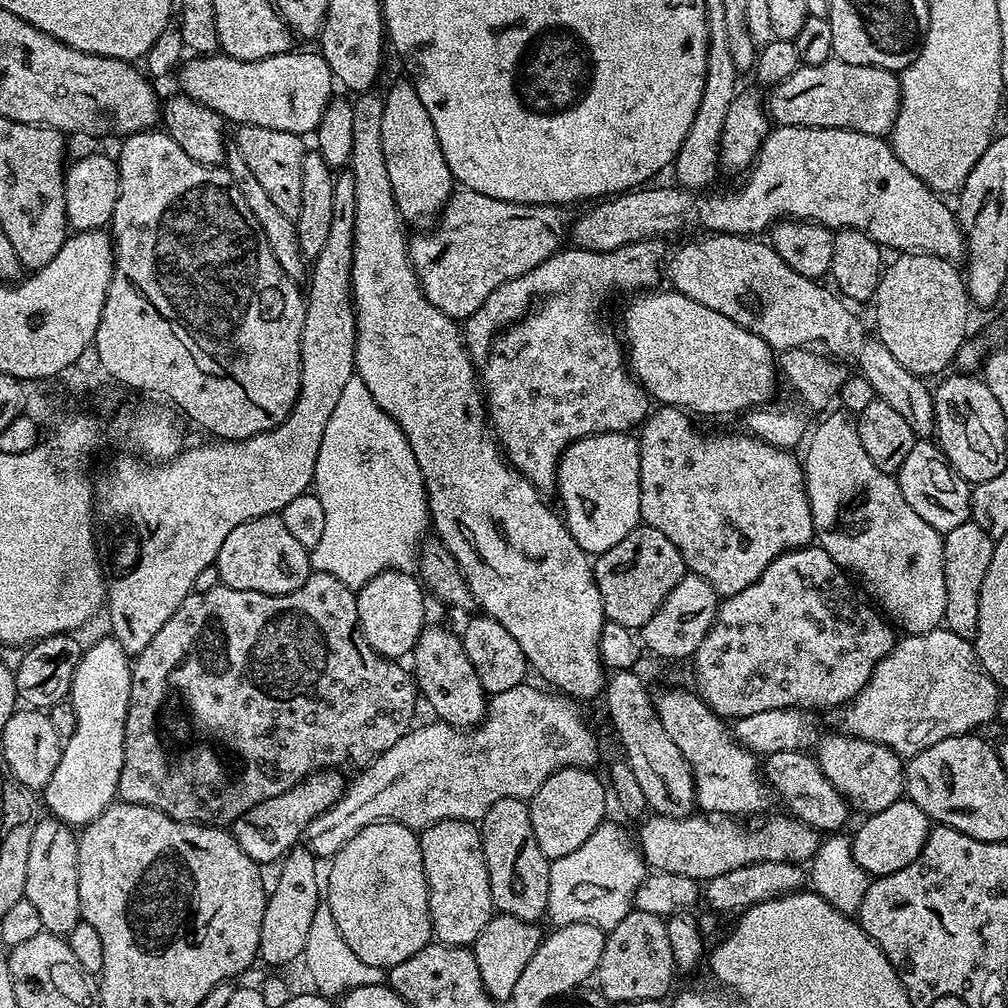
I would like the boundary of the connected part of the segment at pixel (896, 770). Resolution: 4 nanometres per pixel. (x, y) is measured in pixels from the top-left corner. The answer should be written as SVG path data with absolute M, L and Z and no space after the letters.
M839 734L824 736L814 748L814 755L822 774L842 794L853 809L860 814L871 814L894 806L905 795L904 769L905 761L894 750L869 740L859 740L857 736Z

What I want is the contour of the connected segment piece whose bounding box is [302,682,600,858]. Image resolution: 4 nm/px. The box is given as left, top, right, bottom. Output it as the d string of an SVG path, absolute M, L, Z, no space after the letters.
M531 682L514 686L514 690L502 690L487 701L484 718L475 728L465 731L452 724L435 722L413 727L390 750L376 757L356 777L351 777L344 793L314 822L308 824L302 837L303 843L317 858L331 858L362 830L380 820L389 820L413 830L423 830L443 820L483 820L486 810L502 798L518 798L529 801L532 795L554 774L563 768L588 768L600 756L600 744L586 721L580 717L577 705L571 699L553 694L543 687L535 688Z

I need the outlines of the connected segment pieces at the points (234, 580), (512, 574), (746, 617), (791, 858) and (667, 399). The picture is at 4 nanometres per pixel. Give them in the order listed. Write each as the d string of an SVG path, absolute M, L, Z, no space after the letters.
M279 515L254 518L250 522L242 522L242 526L238 526L234 530L230 530L230 534L226 538L226 542L222 542L222 550L218 550L218 558L216 559L214 567L218 570L220 583L223 587L233 588L234 590L254 590L258 594L270 594L271 596L277 596L278 594L290 594L294 590L298 590L298 586L302 586L302 582L306 582L306 578L313 573L312 558L309 549L300 545L299 542L286 531L286 526L282 521L280 521Z
M376 90L361 92L352 100L352 109L354 146L346 168L354 178L355 375L370 390L374 402L398 424L402 434L406 434L410 450L414 450L414 458L422 470L430 524L434 532L436 528L435 539L444 545L454 562L458 562L479 611L506 626L514 642L522 646L531 671L537 672L545 685L553 684L548 686L577 701L599 697L606 683L606 669L600 663L600 635L606 617L602 594L598 594L592 573L593 561L589 553L574 542L561 513L555 507L552 509L544 501L547 499L540 489L508 463L499 443L489 435L482 388L478 380L476 384L476 368L472 365L475 363L468 355L461 325L442 314L420 289L420 279L408 257L404 236L406 224L396 209L390 173L386 171L386 154L382 154L383 95Z
M819 546L794 548L774 558L746 590L738 590L717 607L712 628L691 656L690 665L696 675L694 688L700 699L732 722L771 708L839 709L847 705L898 639L893 625L871 603L863 604L861 593L854 584L852 589L851 583L844 569Z
M693 814L682 818L649 815L640 828L638 847L644 863L649 869L670 874L682 874L682 878L690 878L697 882L707 882L718 878L718 874L726 874L726 870L736 870L746 865L764 861L806 862L815 856L820 841L816 829L793 816L774 816L762 824L747 829L743 821L734 816L718 816L715 814Z
M675 290L660 291L633 295L624 308L622 340L626 345L626 360L632 375L648 391L649 397L657 405L683 408L697 417L728 416L731 412L744 414L767 405L776 392L778 381L774 349L762 342L758 334L750 334L750 330L738 326L738 322L730 322L730 318L718 314L718 310L710 310L710 306L702 306L702 302L694 302Z

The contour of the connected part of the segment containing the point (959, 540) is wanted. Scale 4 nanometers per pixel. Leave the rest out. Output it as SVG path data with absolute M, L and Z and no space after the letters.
M973 522L954 526L954 530L943 533L944 537L944 577L946 578L946 614L943 627L958 634L964 640L975 641L978 630L978 598L982 594L982 578L986 578L986 570L990 570L990 558L996 545L993 537L980 525Z

